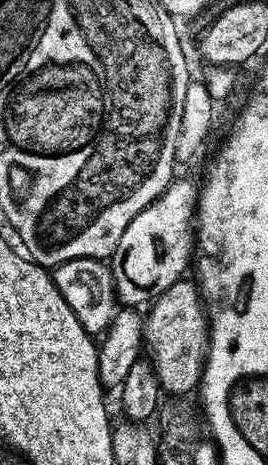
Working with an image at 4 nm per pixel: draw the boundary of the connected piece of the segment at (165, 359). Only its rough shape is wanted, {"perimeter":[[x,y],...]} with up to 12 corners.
{"perimeter":[[189,279],[156,294],[143,345],[162,394],[200,386],[209,318]]}

